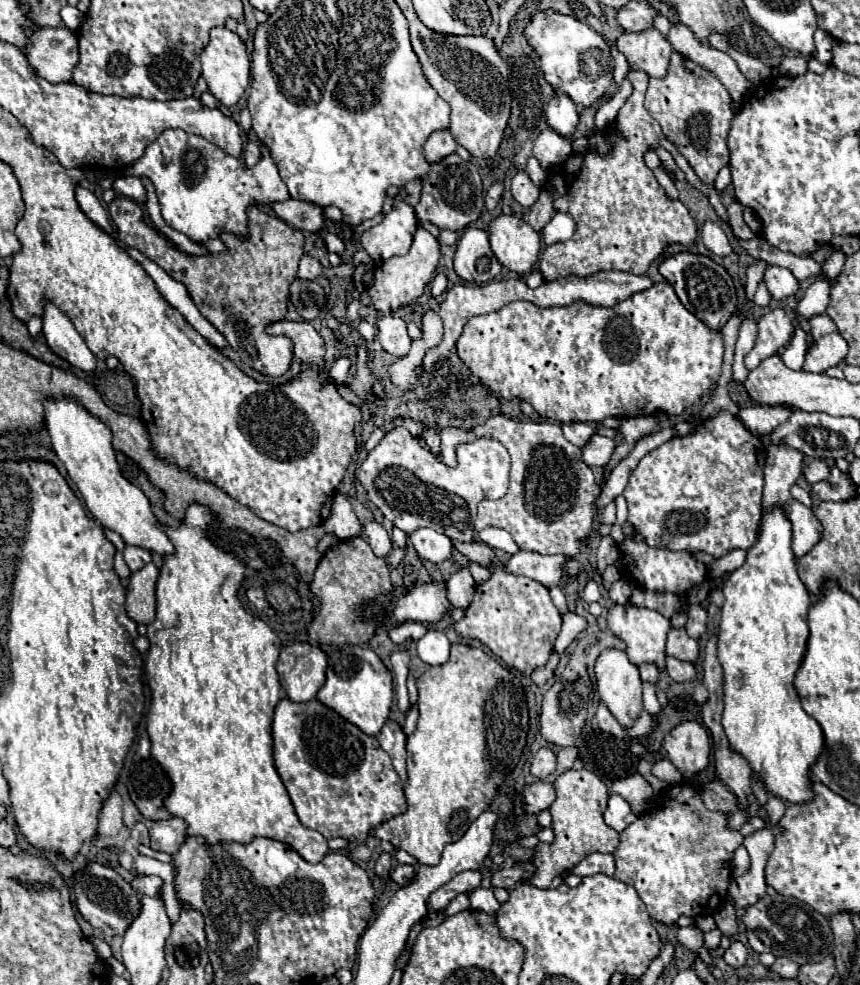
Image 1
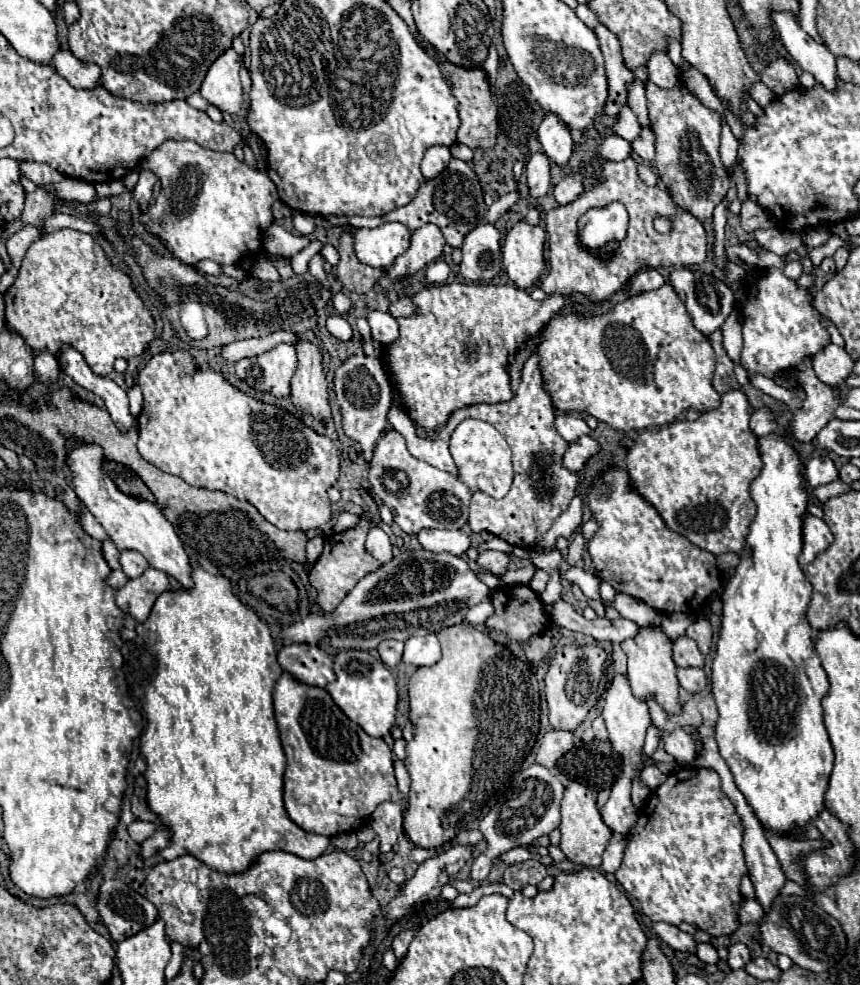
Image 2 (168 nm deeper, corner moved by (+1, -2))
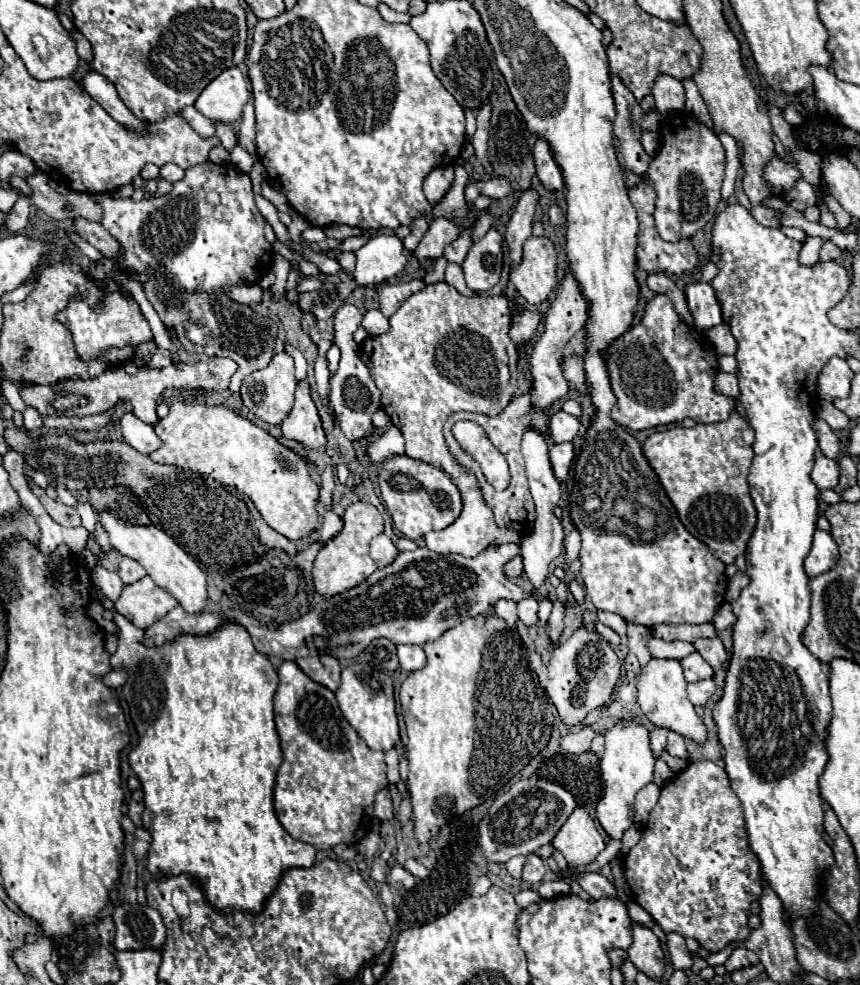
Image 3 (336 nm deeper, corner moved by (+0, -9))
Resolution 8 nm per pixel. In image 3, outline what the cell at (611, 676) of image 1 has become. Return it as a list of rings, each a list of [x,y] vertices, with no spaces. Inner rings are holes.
[[[639,719],[617,721],[603,735],[605,753],[601,755],[601,773],[605,783],[605,795],[597,805],[597,819],[609,837],[621,839],[621,835],[633,825],[633,801],[637,791],[653,781],[655,757],[649,749],[649,731],[645,725],[641,725]]]

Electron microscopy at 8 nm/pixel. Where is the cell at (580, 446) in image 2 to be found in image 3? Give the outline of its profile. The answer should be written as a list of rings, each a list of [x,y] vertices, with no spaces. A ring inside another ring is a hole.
[[[559,443],[553,445],[549,449],[549,457],[551,457],[551,465],[553,465],[553,473],[559,481],[567,481],[569,477],[569,469],[575,457],[575,447],[573,443]]]

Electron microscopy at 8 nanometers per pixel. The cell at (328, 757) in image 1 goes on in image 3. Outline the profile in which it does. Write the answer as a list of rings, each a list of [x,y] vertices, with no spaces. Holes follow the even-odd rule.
[[[285,661],[279,667],[279,679],[275,693],[275,723],[283,749],[283,763],[275,783],[275,813],[291,837],[319,851],[327,851],[339,843],[357,843],[373,819],[373,799],[377,791],[389,785],[385,775],[385,753],[369,749],[339,711],[333,691],[311,681],[293,661]]]

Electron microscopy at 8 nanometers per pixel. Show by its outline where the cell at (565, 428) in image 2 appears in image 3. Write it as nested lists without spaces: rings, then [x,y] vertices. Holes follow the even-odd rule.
[[[557,411],[551,415],[549,419],[549,431],[555,443],[565,443],[565,441],[573,441],[579,433],[579,421],[571,415],[567,415],[565,411]]]

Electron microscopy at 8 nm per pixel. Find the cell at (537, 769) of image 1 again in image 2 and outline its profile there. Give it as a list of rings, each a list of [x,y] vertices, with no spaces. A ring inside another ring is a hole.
[[[552,730],[544,736],[544,742],[538,750],[536,762],[546,766],[546,768],[554,768],[556,760],[566,754],[568,750],[572,750],[576,744],[576,736],[574,732],[566,732],[566,730]]]

